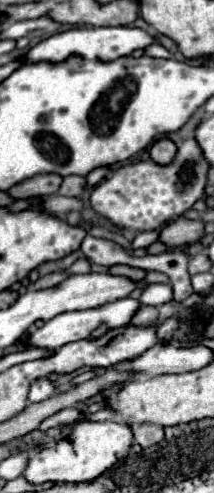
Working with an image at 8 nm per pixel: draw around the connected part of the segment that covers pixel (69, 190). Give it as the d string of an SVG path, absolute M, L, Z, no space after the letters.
M68 175L68 177L62 181L62 185L60 185L60 189L58 189L58 195L78 197L78 195L82 195L84 185L86 185L86 179L84 179L84 177L80 177L80 175Z

